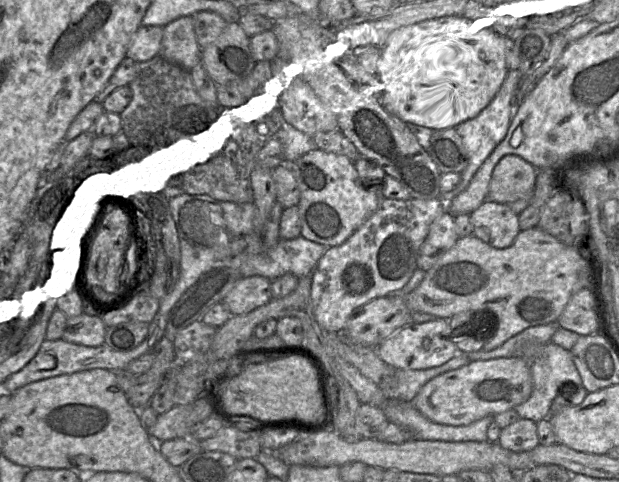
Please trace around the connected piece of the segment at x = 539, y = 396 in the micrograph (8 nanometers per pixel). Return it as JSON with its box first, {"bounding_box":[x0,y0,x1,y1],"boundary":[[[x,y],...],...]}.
{"bounding_box":[513,341,583,422],"boundary":[[[551,341],[545,344],[541,355],[531,363],[532,392],[528,400],[513,409],[522,419],[538,422],[549,418],[549,411],[553,399],[566,383],[573,383],[576,387],[583,386],[580,374],[574,364],[570,350],[566,350]]]}

